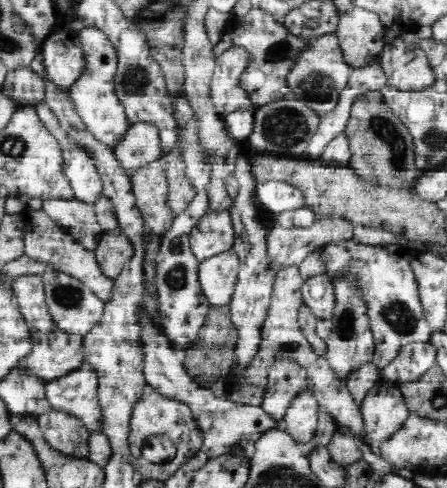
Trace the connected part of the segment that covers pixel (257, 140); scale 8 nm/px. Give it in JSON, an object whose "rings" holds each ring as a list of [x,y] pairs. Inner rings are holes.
{"rings":[[[293,96],[255,107],[254,127],[247,141],[247,148],[254,151],[291,156],[308,154],[309,142],[316,133],[318,120],[315,110],[311,110],[306,103]]]}

